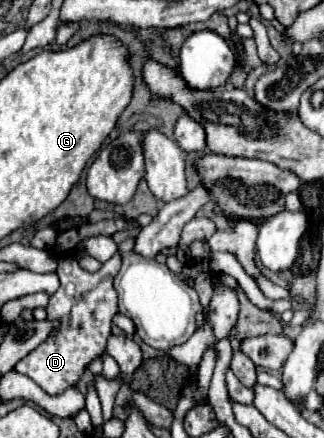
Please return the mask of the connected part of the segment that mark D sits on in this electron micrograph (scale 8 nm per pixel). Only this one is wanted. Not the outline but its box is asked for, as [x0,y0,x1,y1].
[16,254,120,396]

